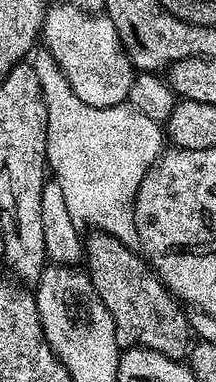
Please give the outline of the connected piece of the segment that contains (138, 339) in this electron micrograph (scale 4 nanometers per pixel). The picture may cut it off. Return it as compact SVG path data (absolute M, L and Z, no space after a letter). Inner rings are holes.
M98 232L90 236L85 242L85 270L113 318L117 344L121 348L156 350L176 360L186 359L193 345L193 333L185 309L163 285L147 259L113 236Z

